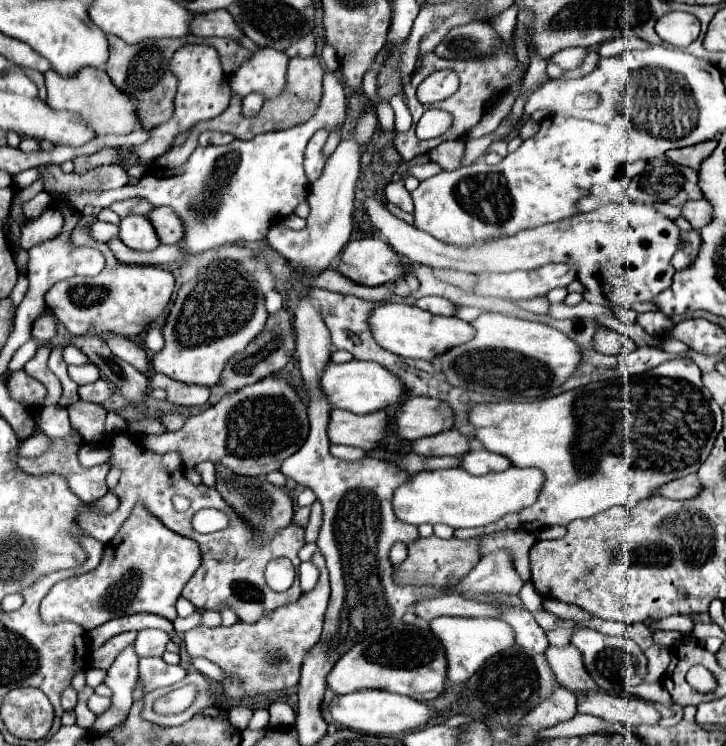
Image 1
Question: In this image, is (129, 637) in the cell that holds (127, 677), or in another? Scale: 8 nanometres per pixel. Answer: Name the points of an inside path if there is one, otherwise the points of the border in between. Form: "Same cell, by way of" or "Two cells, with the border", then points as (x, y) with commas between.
Two cells, with the border (106, 671), (109, 670), (109, 668), (113, 665), (113, 662), (115, 662), (115, 660), (117, 659), (117, 656), (126, 647), (133, 645)

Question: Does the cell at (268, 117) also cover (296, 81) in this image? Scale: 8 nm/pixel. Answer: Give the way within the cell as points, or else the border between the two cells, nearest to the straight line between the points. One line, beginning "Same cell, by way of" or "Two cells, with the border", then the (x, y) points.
Same cell, by way of (283, 101)

